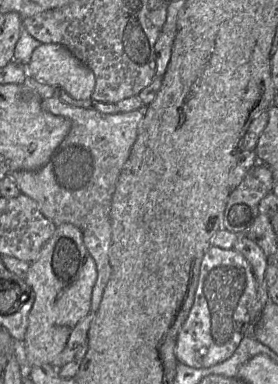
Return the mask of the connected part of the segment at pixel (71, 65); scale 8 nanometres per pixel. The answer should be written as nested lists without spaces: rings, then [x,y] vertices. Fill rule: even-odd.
[[[60,44],[38,46],[26,67],[37,81],[59,88],[77,100],[92,97],[96,83],[94,73]]]

